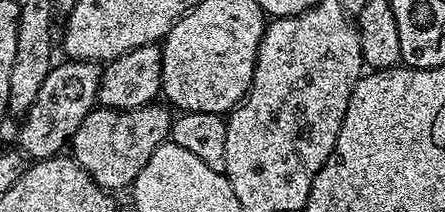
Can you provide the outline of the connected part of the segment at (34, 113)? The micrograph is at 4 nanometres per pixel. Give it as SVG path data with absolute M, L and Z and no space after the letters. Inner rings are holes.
M58 62L51 67L48 78L44 78L44 83L40 86L40 94L36 94L36 102L32 102L32 106L26 109L21 117L21 120L23 119L22 129L18 132L18 143L16 144L34 162L59 155L69 145L71 138L76 134L76 130L80 130L80 122L84 122L84 118L88 118L90 111L98 104L102 68L94 62L65 63Z

